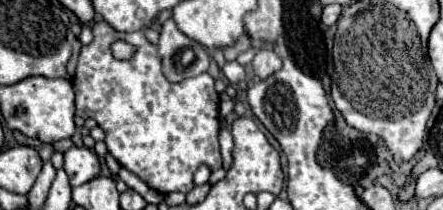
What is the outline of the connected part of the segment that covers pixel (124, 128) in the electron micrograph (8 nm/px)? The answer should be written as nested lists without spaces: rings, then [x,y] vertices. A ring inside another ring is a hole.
[[[105,21],[95,23],[91,45],[81,49],[73,89],[77,115],[93,117],[105,131],[109,153],[159,193],[189,193],[193,189],[193,175],[201,163],[211,169],[221,165],[217,143],[219,95],[213,89],[213,77],[201,73],[179,83],[167,81],[161,71],[157,47],[145,39],[143,31],[121,33]],[[121,37],[137,47],[137,53],[129,61],[119,61],[111,55],[111,43]]]

